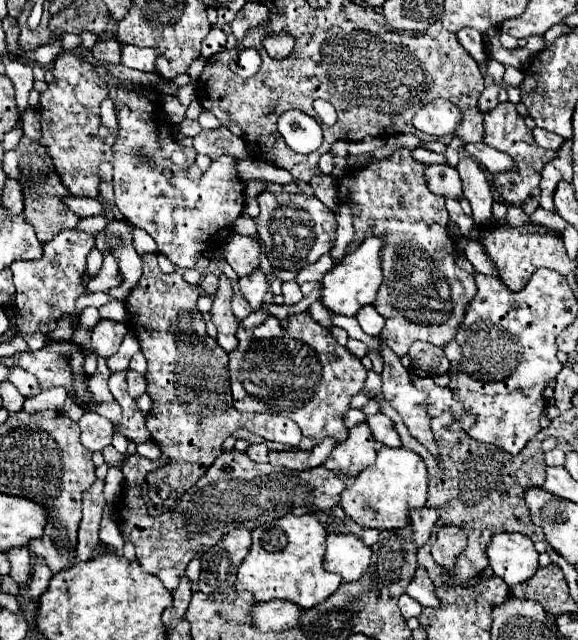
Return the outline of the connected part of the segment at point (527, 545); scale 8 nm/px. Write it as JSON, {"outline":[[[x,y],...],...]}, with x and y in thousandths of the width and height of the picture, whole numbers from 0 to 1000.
{"outline":[[[860,834],[843,853],[843,875],[881,919],[915,906],[933,888],[933,866],[908,834]]]}

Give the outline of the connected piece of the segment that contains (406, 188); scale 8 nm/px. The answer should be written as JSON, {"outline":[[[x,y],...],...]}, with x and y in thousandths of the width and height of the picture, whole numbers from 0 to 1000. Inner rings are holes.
{"outline":[[[694,231],[683,234],[673,247],[642,253],[635,259],[600,263],[597,275],[583,281],[583,313],[600,316],[611,331],[611,356],[614,356],[614,381],[628,378],[628,366],[659,369],[659,422],[663,441],[652,456],[649,484],[666,497],[666,509],[656,522],[659,534],[676,544],[690,559],[697,559],[708,541],[718,531],[735,531],[753,541],[770,541],[787,528],[791,513],[801,503],[804,478],[825,459],[822,438],[811,425],[798,422],[787,409],[787,384],[784,372],[773,359],[777,334],[770,328],[770,309],[753,306],[735,288],[735,256],[721,253],[711,244],[711,234]]]}

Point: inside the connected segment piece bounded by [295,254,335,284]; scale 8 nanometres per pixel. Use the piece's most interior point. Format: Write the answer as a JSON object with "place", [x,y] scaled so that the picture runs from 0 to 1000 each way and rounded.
{"place":[543,427]}

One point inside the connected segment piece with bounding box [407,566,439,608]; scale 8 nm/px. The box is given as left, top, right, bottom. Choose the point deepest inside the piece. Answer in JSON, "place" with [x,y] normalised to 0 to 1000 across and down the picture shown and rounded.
{"place":[728,919]}

